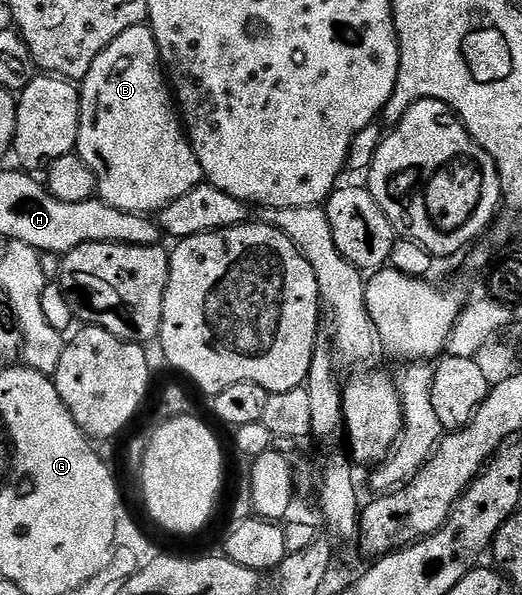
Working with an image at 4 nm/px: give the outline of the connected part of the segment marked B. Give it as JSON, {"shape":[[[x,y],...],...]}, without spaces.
{"shape":[[[147,23],[118,34],[118,38],[94,58],[94,66],[90,66],[90,74],[86,74],[80,88],[80,129],[75,155],[86,162],[94,174],[99,199],[123,212],[158,214],[170,206],[174,198],[182,198],[182,194],[190,194],[190,190],[205,183],[204,171],[182,127],[165,69],[160,63],[156,39]]]}

